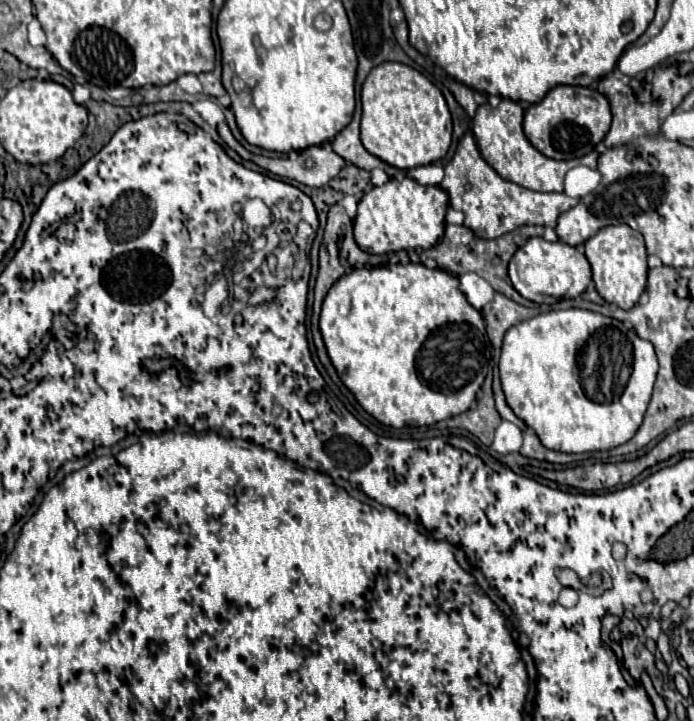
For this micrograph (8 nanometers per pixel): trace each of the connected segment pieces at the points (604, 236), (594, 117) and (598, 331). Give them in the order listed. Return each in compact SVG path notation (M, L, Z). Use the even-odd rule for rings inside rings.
M626 224L606 226L606 228L598 230L584 244L584 248L586 248L586 258L588 258L590 266L592 266L594 284L596 284L598 294L606 302L614 302L622 310L630 310L638 302L640 294L646 288L648 266L646 266L646 246L644 246L642 234L632 230Z
M556 86L538 104L532 104L524 114L524 134L530 144L544 156L554 160L582 158L610 130L610 104L606 96L584 86Z
M580 308L552 310L512 326L504 336L500 356L500 380L508 406L538 434L546 448L556 452L602 452L626 444L642 424L656 374L658 358L650 342L638 338L620 320Z

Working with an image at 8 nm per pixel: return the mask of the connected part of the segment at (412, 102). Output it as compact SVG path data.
M384 62L362 84L362 144L394 168L416 168L446 156L452 142L452 116L442 92L418 70Z

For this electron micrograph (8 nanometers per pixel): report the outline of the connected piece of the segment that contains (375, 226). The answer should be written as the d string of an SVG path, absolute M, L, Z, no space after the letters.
M412 178L388 180L384 186L372 188L358 202L358 214L354 218L354 236L358 246L370 254L386 254L408 248L430 248L446 226L448 194L440 186L422 186Z

